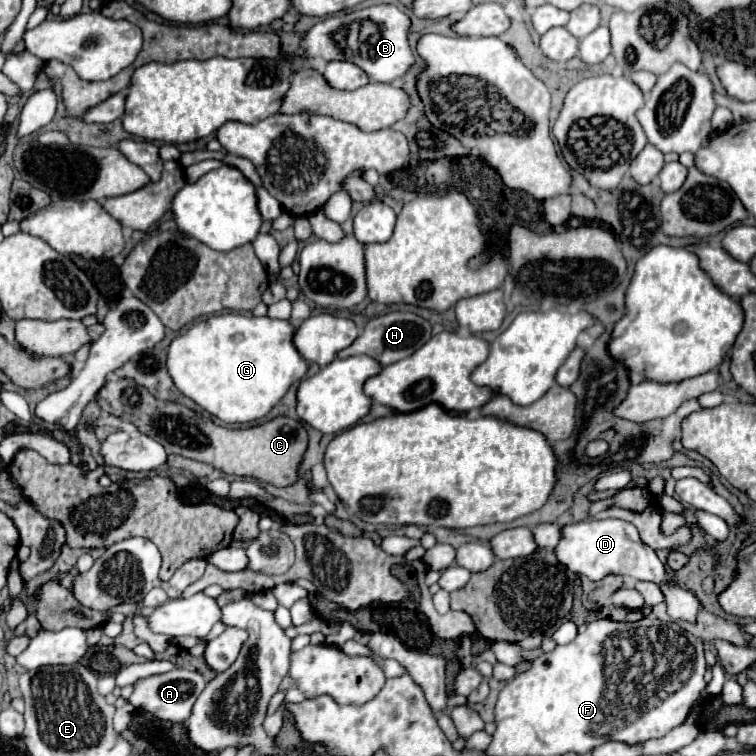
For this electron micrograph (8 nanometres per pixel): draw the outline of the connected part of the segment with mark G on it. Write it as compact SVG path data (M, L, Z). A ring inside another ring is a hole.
M238 312L214 314L198 324L190 326L182 336L174 338L168 348L168 372L176 388L192 398L206 412L214 414L226 424L246 424L264 418L288 392L288 388L300 382L308 370L308 362L296 350L292 336L296 328L290 320L274 320L268 316L246 316Z

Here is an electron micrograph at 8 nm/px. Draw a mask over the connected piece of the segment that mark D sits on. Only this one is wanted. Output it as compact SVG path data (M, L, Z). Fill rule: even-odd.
M608 518L608 520L582 520L576 524L568 524L562 528L562 540L556 548L558 560L570 568L576 574L588 576L590 580L602 580L608 574L620 574L620 576L630 576L636 580L646 580L646 582L656 582L666 598L668 614L678 620L694 622L696 614L700 610L700 602L692 592L680 590L672 584L672 578L666 572L666 564L660 562L656 552L640 540L640 534L634 524L618 518Z

